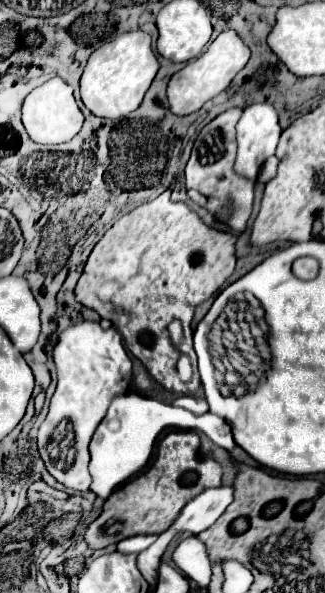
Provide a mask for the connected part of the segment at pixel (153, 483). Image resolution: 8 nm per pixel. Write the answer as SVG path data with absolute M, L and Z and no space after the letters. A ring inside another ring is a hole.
M174 431L159 442L157 458L147 472L139 474L131 482L117 488L103 506L101 516L89 524L85 532L85 542L89 548L105 548L117 544L129 536L137 534L161 534L165 532L181 514L183 506L207 488L221 486L221 466L211 456L201 454L199 434L194 431ZM195 472L197 480L185 482L183 476Z

